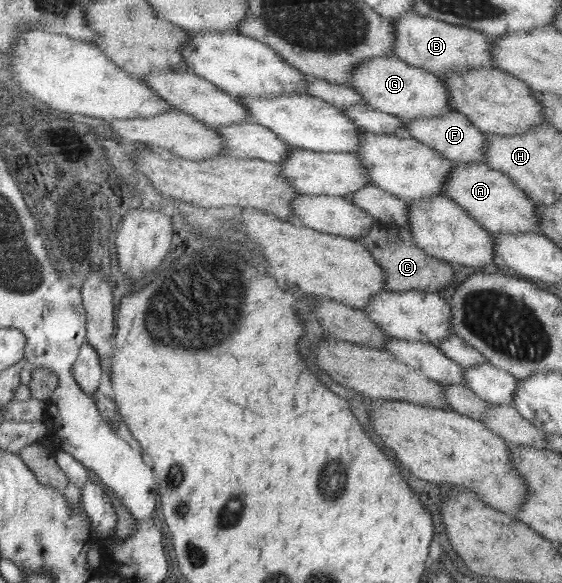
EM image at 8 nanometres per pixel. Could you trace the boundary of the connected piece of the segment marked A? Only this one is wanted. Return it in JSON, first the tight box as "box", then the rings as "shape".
{"box":[443,162,538,233],"shape":[[[459,162],[445,183],[443,195],[462,205],[492,233],[537,232],[538,207],[506,173],[494,170],[486,162]]]}

